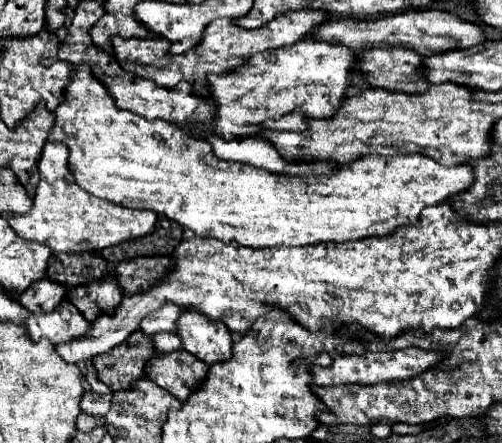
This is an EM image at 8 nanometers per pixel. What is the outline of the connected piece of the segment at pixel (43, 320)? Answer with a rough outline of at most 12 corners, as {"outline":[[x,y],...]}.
{"outline":[[61,303],[49,315],[29,315],[27,335],[51,343],[83,339],[91,323]]}

